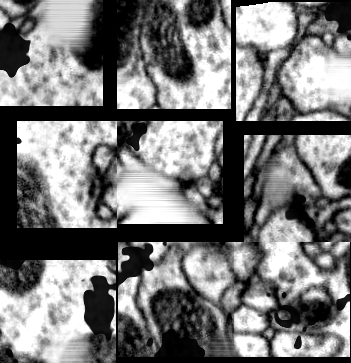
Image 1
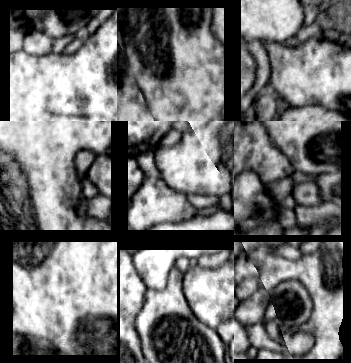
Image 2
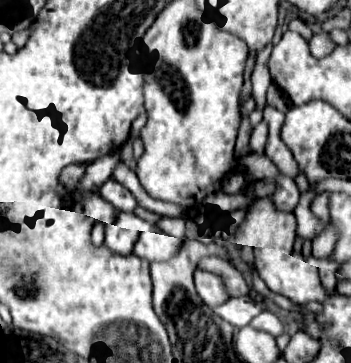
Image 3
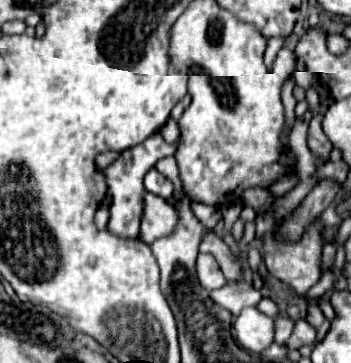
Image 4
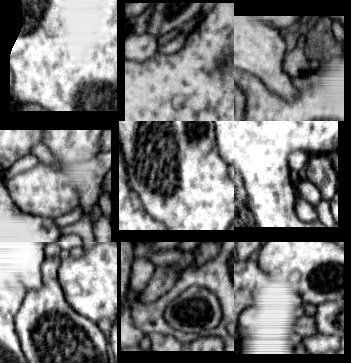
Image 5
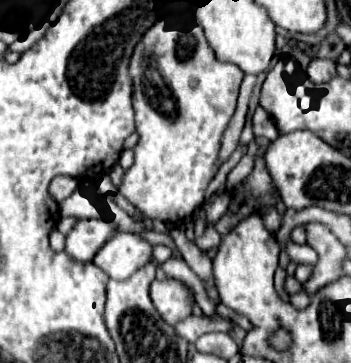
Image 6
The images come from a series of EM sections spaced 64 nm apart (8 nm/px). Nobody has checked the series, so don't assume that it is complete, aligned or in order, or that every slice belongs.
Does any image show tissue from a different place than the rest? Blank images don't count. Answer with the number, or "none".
none

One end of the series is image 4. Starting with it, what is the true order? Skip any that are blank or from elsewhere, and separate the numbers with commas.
4, 3, 6, 1, 2, 5

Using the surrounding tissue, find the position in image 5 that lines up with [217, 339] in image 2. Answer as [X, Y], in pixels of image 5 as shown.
[96, 330]

